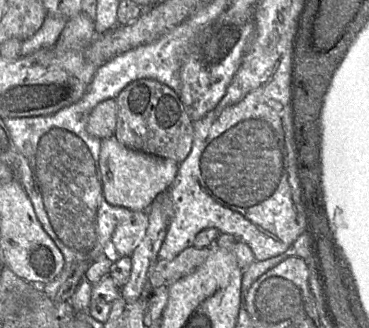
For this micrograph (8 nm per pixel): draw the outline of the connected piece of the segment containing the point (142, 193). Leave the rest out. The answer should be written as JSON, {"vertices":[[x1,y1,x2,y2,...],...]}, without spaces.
{"vertices":[[112,136,101,141,99,167,103,195,109,204,131,211,147,211,159,193,170,189,177,176,179,164,127,148]]}

